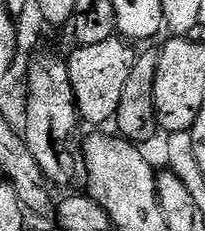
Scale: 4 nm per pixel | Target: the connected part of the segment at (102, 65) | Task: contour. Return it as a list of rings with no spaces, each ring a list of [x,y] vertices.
[[[116,35],[105,39],[105,43],[79,45],[66,58],[69,71],[69,83],[73,83],[75,106],[80,118],[91,125],[103,125],[114,122],[117,107],[121,104],[121,95],[125,92],[125,83],[129,80],[131,65],[136,59],[136,50],[124,38]]]

